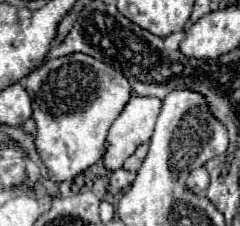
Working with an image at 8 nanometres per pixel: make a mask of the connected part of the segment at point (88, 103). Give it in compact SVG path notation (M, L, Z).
M70 54L54 60L46 60L40 68L36 68L28 80L26 90L32 98L32 118L36 122L36 138L34 146L42 160L42 166L48 170L48 178L56 184L74 180L82 170L96 164L106 150L106 134L112 122L120 116L122 108L130 100L130 84L118 74L112 66L106 66L100 60L94 60L88 54Z

